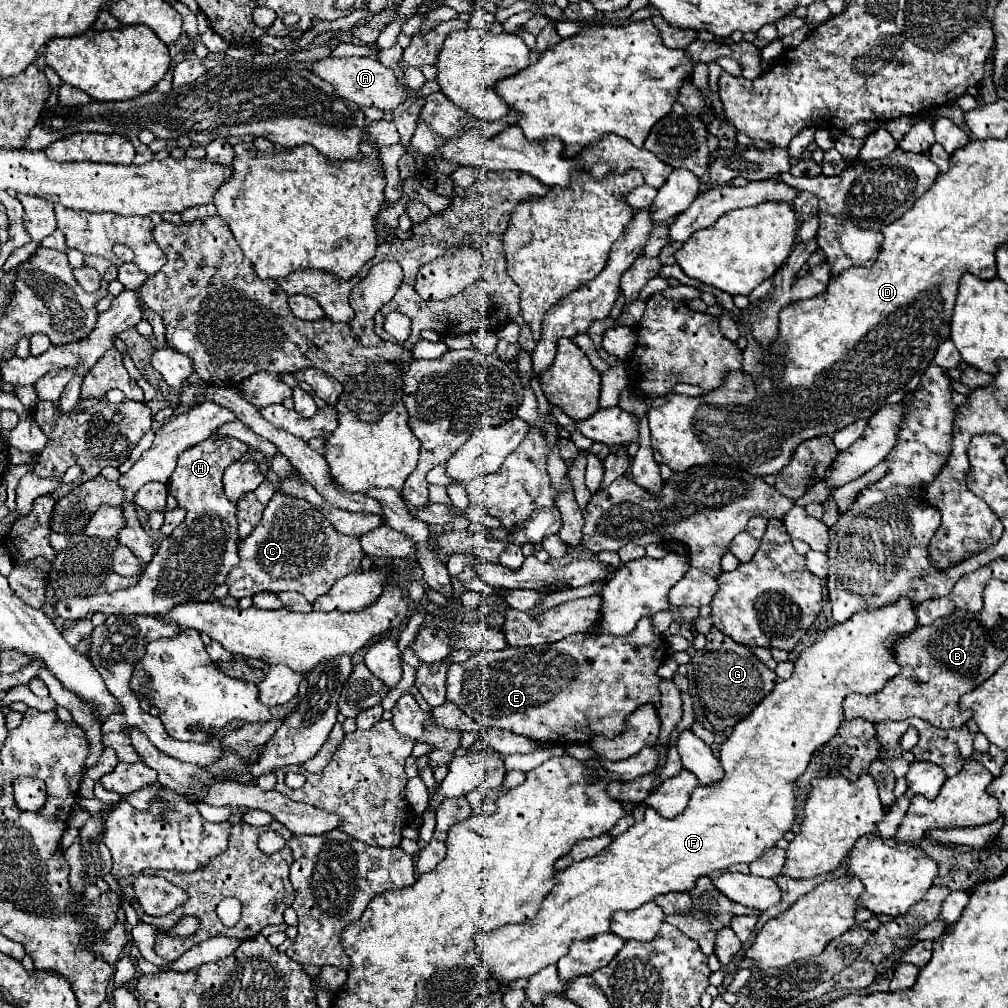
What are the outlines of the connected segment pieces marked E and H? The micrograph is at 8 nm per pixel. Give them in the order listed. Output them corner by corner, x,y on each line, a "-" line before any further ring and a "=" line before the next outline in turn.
649,618
639,620
631,636
587,634
567,636
547,646
511,646
501,652
475,652
467,662
449,666
449,702
457,704
471,720
489,728
503,728
541,744
585,744
593,736
619,736
625,720
643,704
659,708
659,682
655,674
667,656
667,644
653,634
=
211,434
207,440
187,448
177,458
177,468
167,482
169,494
177,500
179,508
187,512
183,524
175,532
159,542
155,558
141,574
139,584
119,590
115,594
93,594
87,598
65,598
53,606
57,618
81,620
95,612
103,614
163,614
183,602
207,602
213,598
213,590
225,582
229,570
239,562
237,556
237,508
227,500
223,492
223,472
229,464
241,460
249,452
249,446
229,438

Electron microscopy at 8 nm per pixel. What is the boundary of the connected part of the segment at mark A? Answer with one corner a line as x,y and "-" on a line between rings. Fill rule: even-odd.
321,58
313,62
311,68
317,76
321,76
325,82
333,84
335,92
347,100
353,100
357,106
375,106
381,112
391,112
407,98
407,86
395,76
395,72
387,66
383,66
377,58

